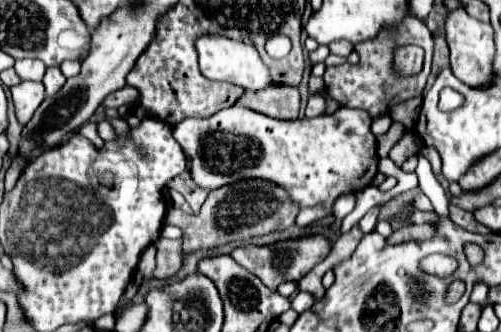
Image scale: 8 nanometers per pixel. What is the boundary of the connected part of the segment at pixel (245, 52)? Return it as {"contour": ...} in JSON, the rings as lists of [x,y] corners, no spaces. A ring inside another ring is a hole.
{"contour":[[[201,36],[197,40],[197,52],[199,52],[199,68],[201,74],[209,80],[221,80],[221,82],[231,82],[237,86],[243,86],[245,90],[263,90],[273,84],[269,68],[263,64],[259,52],[251,44],[243,44],[239,40],[229,40],[229,38],[219,38],[219,36]]]}

